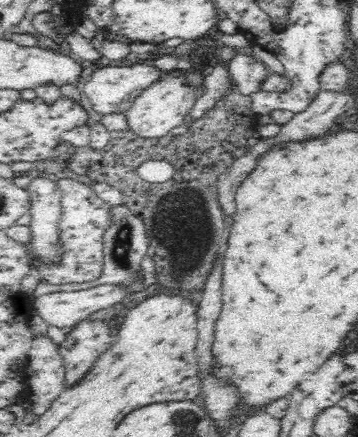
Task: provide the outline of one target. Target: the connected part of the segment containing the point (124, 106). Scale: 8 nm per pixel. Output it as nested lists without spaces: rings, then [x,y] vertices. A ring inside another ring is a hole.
[[[150,59],[133,65],[111,65],[102,62],[94,66],[90,80],[79,85],[80,98],[82,98],[95,117],[110,113],[125,113],[146,87],[160,80],[162,75],[166,73],[169,73],[169,71],[161,70],[152,65]]]

